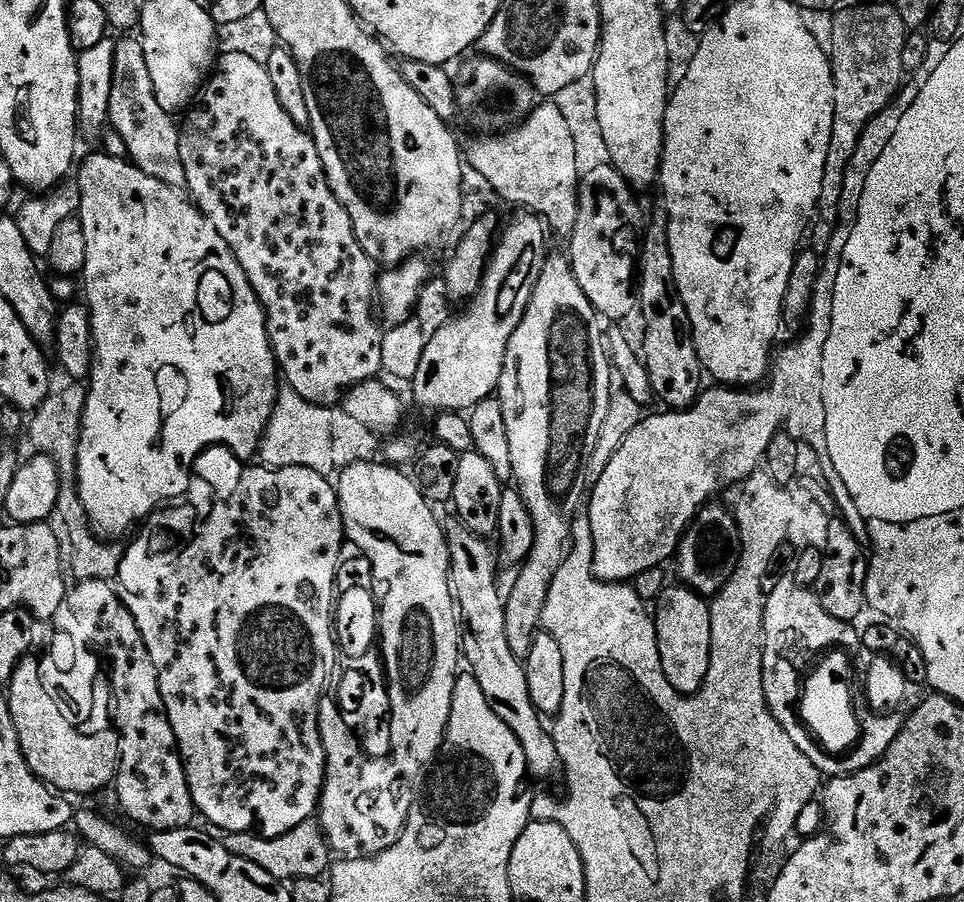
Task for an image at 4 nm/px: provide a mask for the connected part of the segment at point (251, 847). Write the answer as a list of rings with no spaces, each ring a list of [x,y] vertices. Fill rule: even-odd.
[[[315,819],[302,822],[298,826],[294,826],[294,830],[269,840],[265,836],[257,836],[254,832],[230,832],[223,837],[223,841],[226,850],[262,866],[262,870],[274,874],[274,878],[281,882],[305,880],[311,876],[320,878],[330,868],[328,839],[324,837],[324,831],[320,829],[320,825]]]

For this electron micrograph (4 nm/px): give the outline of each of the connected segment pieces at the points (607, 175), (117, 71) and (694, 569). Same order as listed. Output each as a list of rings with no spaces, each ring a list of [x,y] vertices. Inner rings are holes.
[[[606,163],[595,168],[586,177],[579,178],[579,192],[577,194],[577,222],[574,223],[574,230],[570,237],[570,244],[572,244],[572,252],[570,251],[570,263],[572,265],[572,273],[578,278],[578,286],[582,286],[582,290],[586,294],[586,298],[591,302],[593,309],[601,317],[609,316],[612,320],[620,320],[623,316],[628,316],[638,304],[638,296],[634,291],[634,281],[638,276],[638,233],[642,228],[642,220],[640,224],[640,204],[636,201],[637,193],[634,191],[631,184],[625,180],[624,175],[620,173],[617,168],[612,167],[611,163]]]
[[[134,36],[116,42],[113,84],[109,98],[109,123],[124,142],[127,155],[143,173],[166,182],[172,188],[185,189],[185,167],[182,166],[180,131],[173,115],[163,110],[154,94],[150,70],[146,65],[143,43]]]
[[[709,502],[700,509],[696,519],[684,531],[684,537],[676,547],[674,565],[680,575],[679,583],[700,593],[705,598],[715,597],[722,591],[740,560],[740,542],[736,531],[736,518],[717,502]]]

